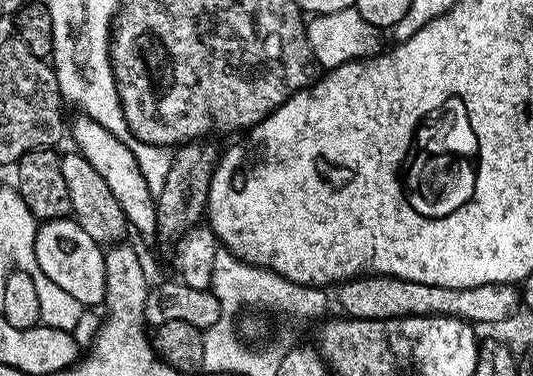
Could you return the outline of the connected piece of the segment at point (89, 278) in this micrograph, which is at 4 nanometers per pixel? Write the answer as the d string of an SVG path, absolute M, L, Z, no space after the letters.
M73 218L65 220L48 220L39 224L39 233L35 235L35 253L45 278L61 290L66 290L72 298L77 298L84 306L102 305L107 291L105 290L105 252Z

